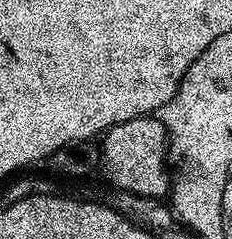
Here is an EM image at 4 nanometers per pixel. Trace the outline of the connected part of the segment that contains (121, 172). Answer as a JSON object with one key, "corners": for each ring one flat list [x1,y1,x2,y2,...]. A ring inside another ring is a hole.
{"corners":[[153,115,135,117,131,121,123,121,115,125,110,131,105,132,99,143,101,152,100,170,105,170,105,175,114,184,118,191,130,191,136,195,150,195,152,199,161,199,168,196,171,190,170,172,165,172,165,159,167,163,167,152,169,150,169,137,165,133,165,127,160,118]]}

